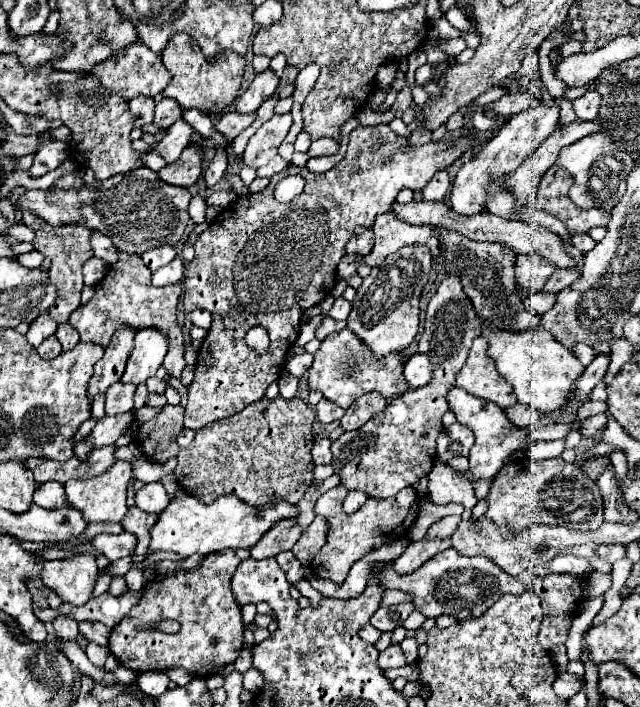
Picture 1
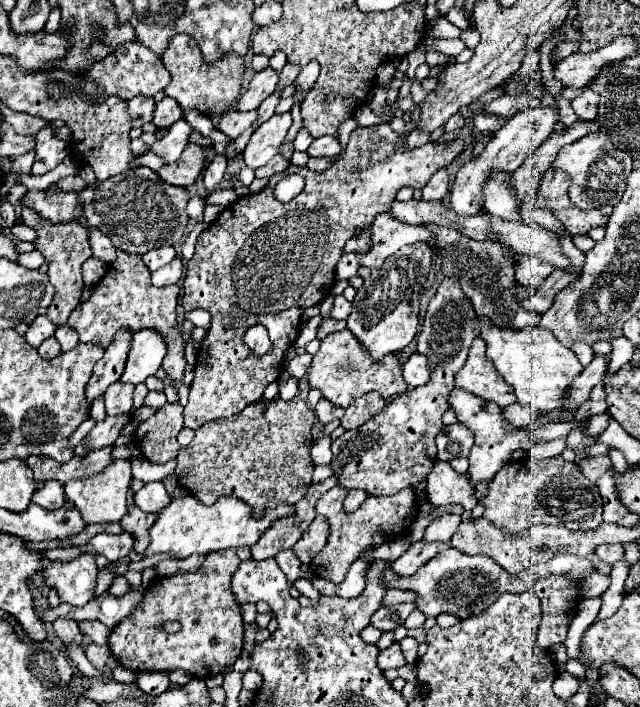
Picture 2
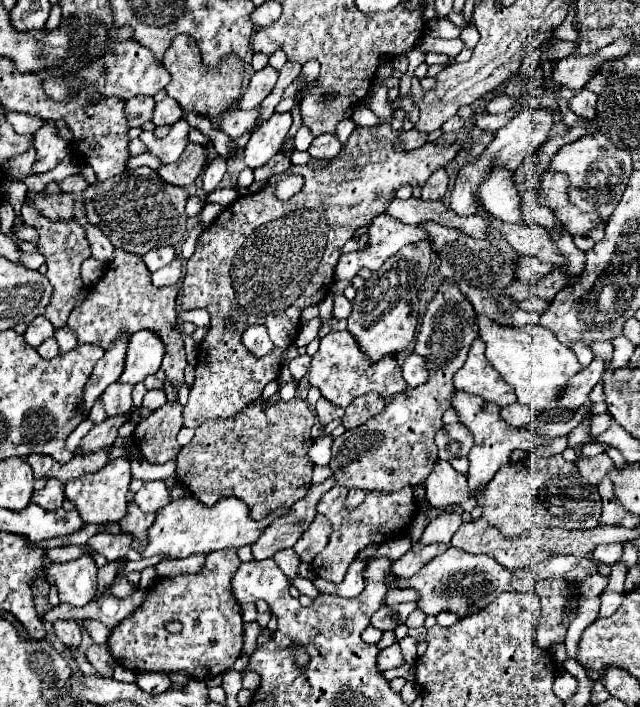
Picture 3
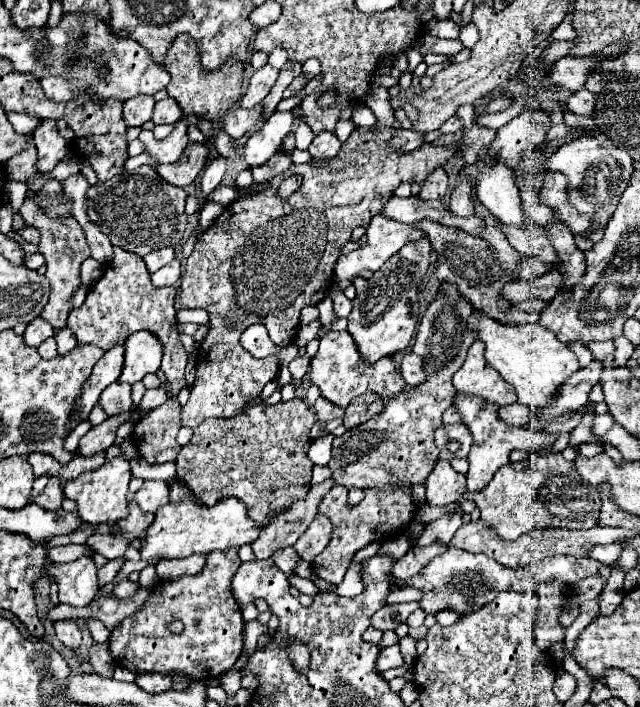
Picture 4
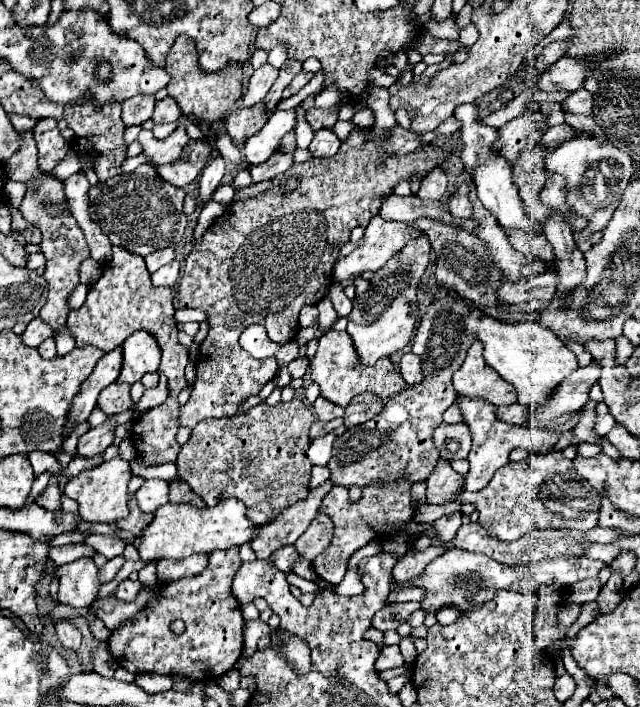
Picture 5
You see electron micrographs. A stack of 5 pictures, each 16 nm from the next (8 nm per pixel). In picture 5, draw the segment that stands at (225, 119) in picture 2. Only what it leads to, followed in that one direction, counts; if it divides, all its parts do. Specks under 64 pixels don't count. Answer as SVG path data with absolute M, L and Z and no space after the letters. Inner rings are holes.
M258 102L254 106L250 106L250 108L240 108L236 112L228 112L228 116L226 116L226 130L234 138L234 142L238 144L238 142L254 136L256 132L260 132L262 126L266 124L266 120L276 110L278 108L268 110L264 102Z

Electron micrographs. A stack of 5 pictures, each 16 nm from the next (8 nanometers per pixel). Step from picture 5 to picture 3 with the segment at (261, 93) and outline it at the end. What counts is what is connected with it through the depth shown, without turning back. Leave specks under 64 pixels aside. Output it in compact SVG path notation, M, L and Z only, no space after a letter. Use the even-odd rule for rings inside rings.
M264 66L262 70L254 72L254 76L252 76L252 80L250 80L250 84L248 84L248 90L246 90L246 94L240 98L238 106L240 106L242 110L252 110L252 108L256 108L256 106L272 92L276 80L278 80L278 72L276 72L272 66Z

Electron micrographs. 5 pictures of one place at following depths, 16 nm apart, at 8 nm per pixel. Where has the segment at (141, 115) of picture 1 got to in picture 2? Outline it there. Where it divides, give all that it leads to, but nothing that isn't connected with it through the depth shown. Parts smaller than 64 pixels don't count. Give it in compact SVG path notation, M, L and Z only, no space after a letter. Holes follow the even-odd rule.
M136 96L126 102L126 110L130 116L130 124L140 128L146 122L152 122L152 112L154 112L154 98L150 96Z

